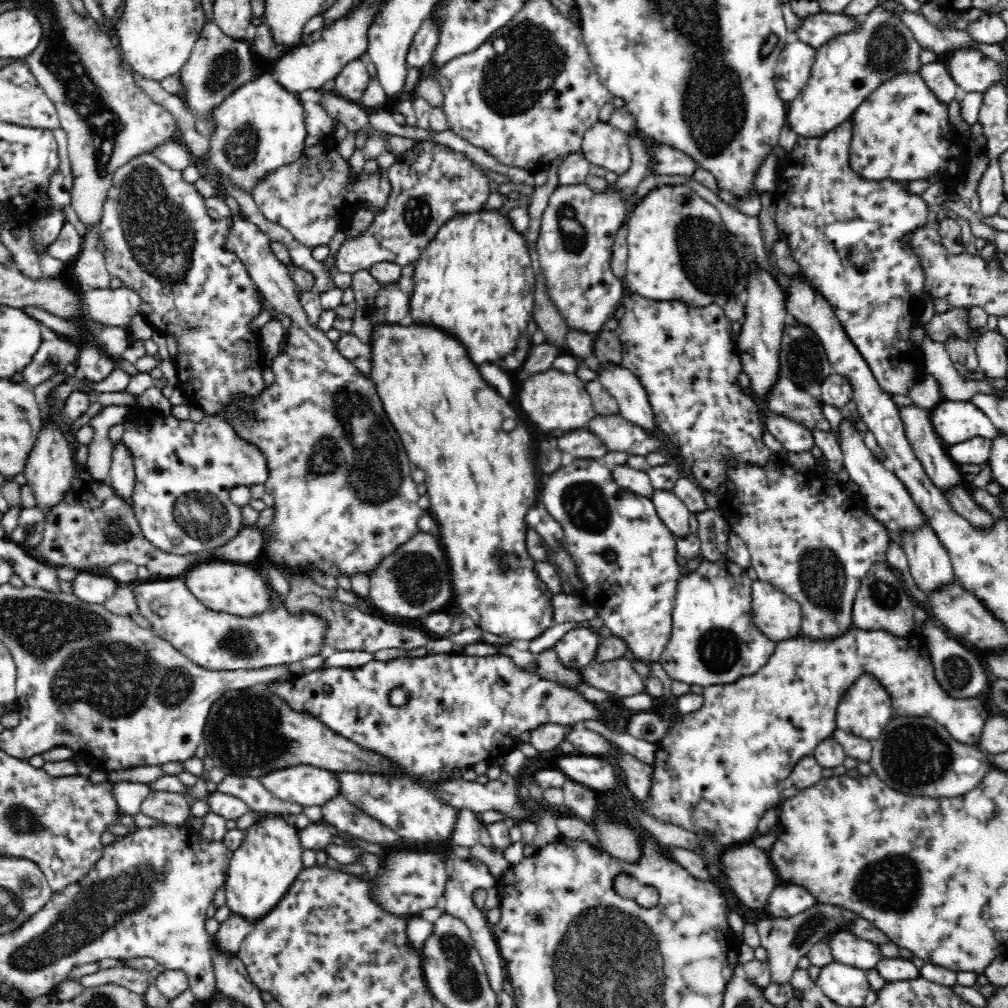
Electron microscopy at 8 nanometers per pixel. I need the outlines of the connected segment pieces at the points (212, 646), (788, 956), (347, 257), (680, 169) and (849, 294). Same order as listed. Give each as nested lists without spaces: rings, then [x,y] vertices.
[[[250,563],[251,568],[264,579],[271,604],[268,611],[250,617],[236,617],[228,612],[215,612],[204,607],[186,587],[182,580],[148,582],[138,584],[133,590],[138,603],[138,612],[152,623],[153,632],[170,643],[193,664],[216,671],[266,670],[287,666],[313,656],[325,656],[326,634],[330,625],[324,617],[310,611],[292,613],[286,607],[268,579],[266,564]]]
[[[816,902],[812,908],[790,918],[767,916],[760,919],[756,925],[761,936],[761,946],[766,948],[768,952],[771,980],[776,984],[788,982],[796,970],[798,960],[802,956],[807,956],[810,946],[820,941],[828,941],[834,933],[844,931],[846,924],[851,923],[843,916],[842,912],[845,909],[843,906],[836,906],[835,904]]]
[[[418,141],[389,168],[392,195],[386,208],[374,217],[364,233],[344,242],[336,256],[338,271],[354,274],[378,263],[414,265],[433,237],[455,216],[478,212],[490,196],[490,180],[463,153],[445,150],[438,144]]]
[[[650,141],[649,150],[651,150],[652,167],[656,174],[690,177],[698,168],[696,161],[676,148]]]
[[[848,120],[840,124],[837,128],[834,128],[831,132],[825,133],[824,136],[815,138],[798,137],[794,148],[787,154],[790,157],[790,165],[778,176],[779,183],[777,184],[777,189],[773,192],[776,196],[775,198],[777,198],[776,204],[778,204],[776,214],[777,232],[779,232],[779,236],[783,236],[788,241],[792,255],[794,255],[796,263],[801,267],[807,279],[813,284],[813,287],[816,288],[819,294],[826,298],[833,310],[836,311],[836,316],[840,324],[844,327],[848,338],[854,343],[862,358],[865,358],[882,391],[890,396],[898,395],[906,397],[910,396],[908,395],[910,388],[914,388],[913,384],[918,383],[924,373],[923,354],[919,345],[916,345],[915,340],[912,340],[911,332],[916,322],[920,319],[920,311],[916,309],[918,308],[917,302],[920,299],[928,299],[930,297],[925,287],[926,270],[923,269],[922,260],[916,255],[916,251],[912,249],[909,240],[918,229],[927,227],[929,206],[921,197],[921,189],[917,193],[912,193],[908,189],[908,184],[910,183],[902,183],[892,179],[867,180],[851,170],[851,166],[849,165],[849,149],[853,128],[854,124],[852,120]]]

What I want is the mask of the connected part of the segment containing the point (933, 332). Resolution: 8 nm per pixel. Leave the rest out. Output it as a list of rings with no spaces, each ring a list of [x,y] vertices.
[[[951,306],[945,312],[936,313],[925,330],[925,334],[928,334],[932,340],[944,344],[950,339],[975,343],[983,332],[982,328],[976,330],[971,328],[968,308],[964,306]]]

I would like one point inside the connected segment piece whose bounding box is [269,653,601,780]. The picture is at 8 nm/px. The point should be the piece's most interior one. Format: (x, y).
(463, 709)

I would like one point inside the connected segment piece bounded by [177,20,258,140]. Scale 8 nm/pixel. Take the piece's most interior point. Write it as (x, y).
(218, 65)

